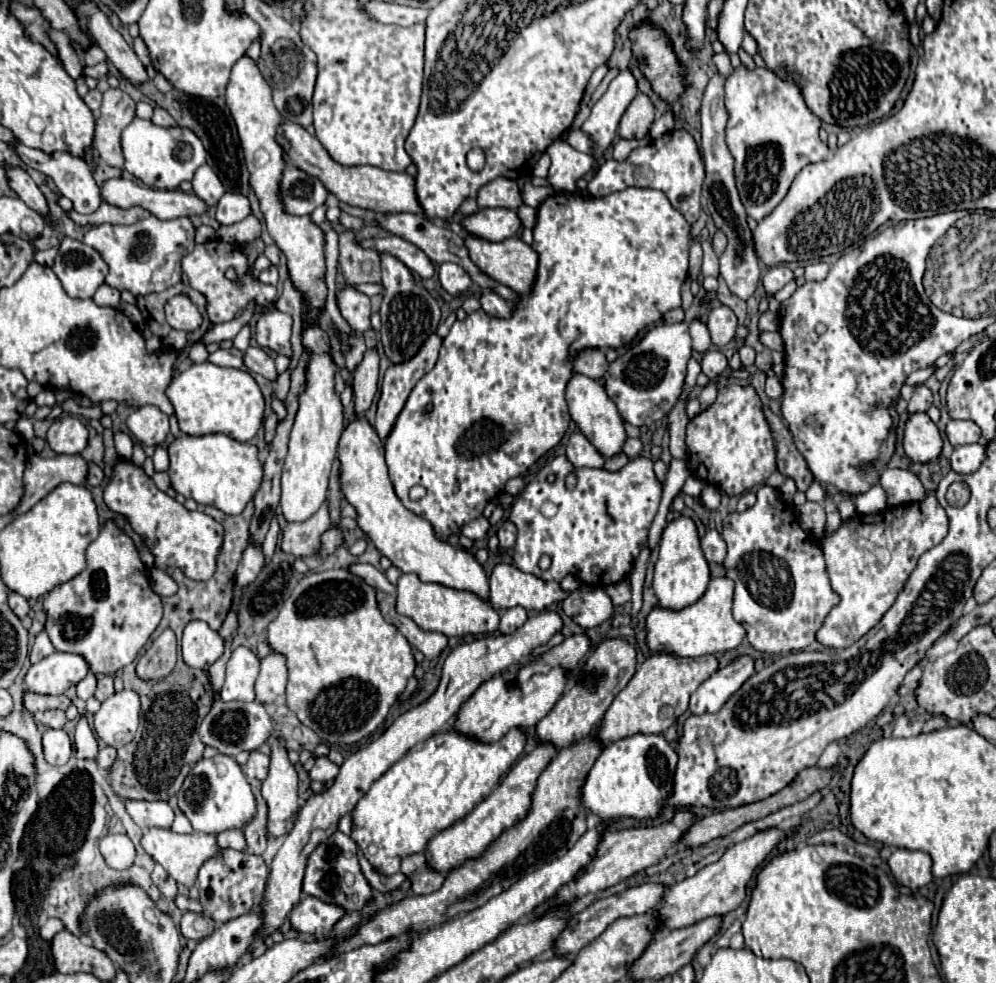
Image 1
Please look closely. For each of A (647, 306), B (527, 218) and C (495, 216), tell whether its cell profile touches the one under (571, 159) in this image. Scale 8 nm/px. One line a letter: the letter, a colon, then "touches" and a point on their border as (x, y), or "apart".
A: touches (568, 192)
B: apart
C: apart

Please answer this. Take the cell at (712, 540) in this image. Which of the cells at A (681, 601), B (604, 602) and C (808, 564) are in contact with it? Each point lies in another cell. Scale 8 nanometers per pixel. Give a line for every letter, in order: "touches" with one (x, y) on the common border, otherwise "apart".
A: touches (703, 552)
B: apart
C: touches (726, 546)

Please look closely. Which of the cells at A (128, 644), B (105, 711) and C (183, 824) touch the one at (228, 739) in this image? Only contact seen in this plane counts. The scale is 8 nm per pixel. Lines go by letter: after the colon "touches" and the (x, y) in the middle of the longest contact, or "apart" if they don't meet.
A: apart
B: apart
C: apart

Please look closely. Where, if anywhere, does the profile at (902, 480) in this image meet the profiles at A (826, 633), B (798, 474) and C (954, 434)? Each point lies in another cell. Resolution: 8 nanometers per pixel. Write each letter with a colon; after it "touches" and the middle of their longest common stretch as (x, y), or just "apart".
A: touches (912, 502)
B: apart
C: apart

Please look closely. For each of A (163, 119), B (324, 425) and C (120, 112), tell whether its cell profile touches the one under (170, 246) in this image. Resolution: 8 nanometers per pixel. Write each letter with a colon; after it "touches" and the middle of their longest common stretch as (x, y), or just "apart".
A: apart
B: apart
C: apart

